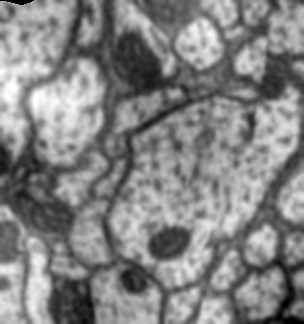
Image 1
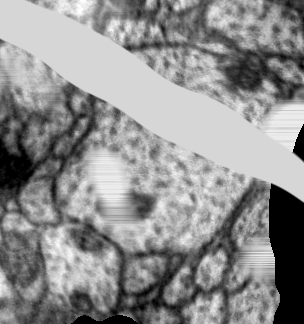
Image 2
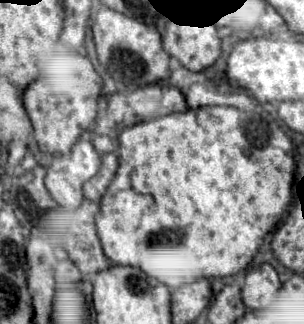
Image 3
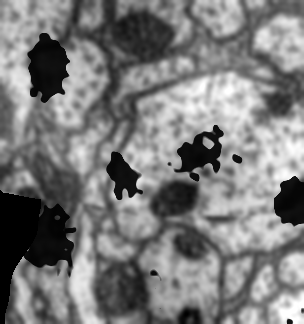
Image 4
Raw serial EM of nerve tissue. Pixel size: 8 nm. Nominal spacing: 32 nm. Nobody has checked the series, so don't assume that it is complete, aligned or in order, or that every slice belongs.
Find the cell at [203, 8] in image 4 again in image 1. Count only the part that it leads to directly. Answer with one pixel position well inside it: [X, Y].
[198, 44]

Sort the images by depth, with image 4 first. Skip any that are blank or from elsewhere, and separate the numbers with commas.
4, 1, 2, 3

